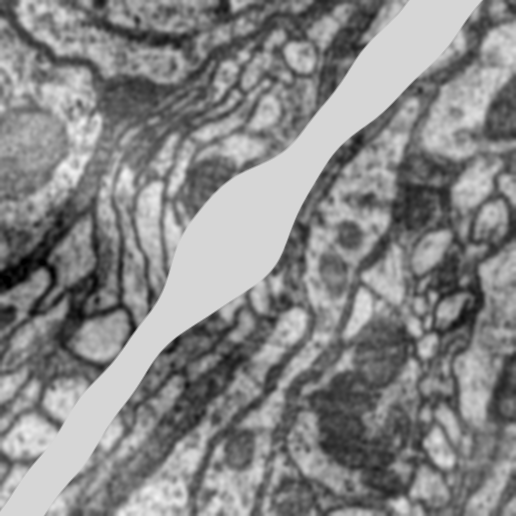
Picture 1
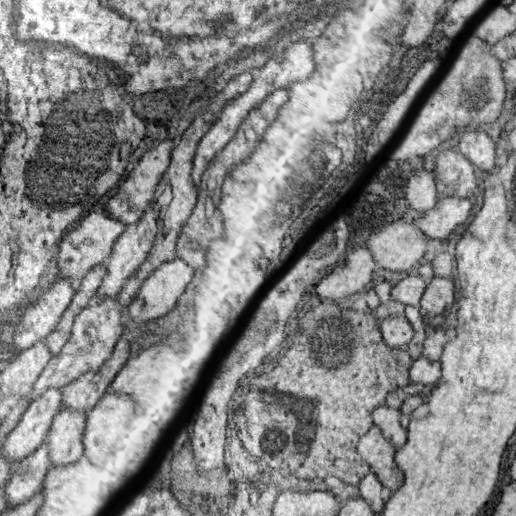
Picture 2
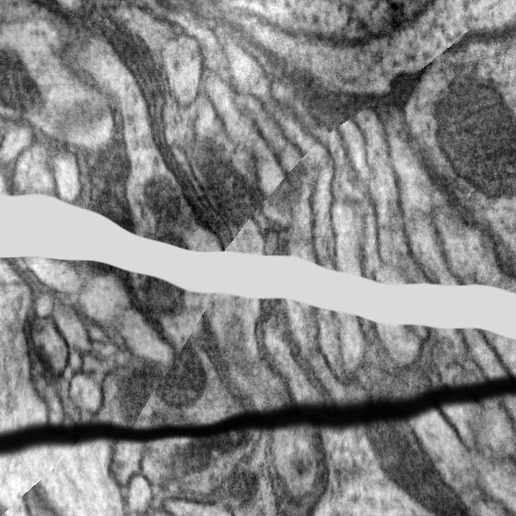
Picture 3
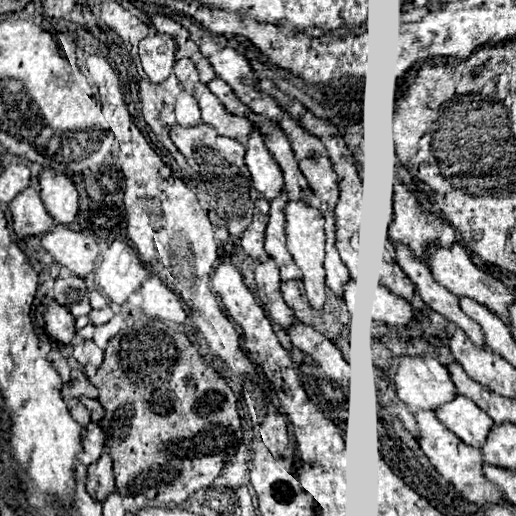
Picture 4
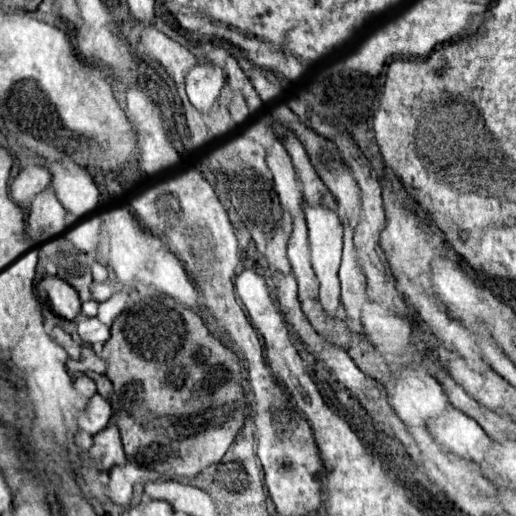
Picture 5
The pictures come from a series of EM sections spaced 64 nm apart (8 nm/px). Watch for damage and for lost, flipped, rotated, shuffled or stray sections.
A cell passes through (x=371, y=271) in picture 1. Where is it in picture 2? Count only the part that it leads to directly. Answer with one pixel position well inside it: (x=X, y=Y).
(x=396, y=248)

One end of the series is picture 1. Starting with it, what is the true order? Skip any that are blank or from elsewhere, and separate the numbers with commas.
1, 5, 4, 3, 2

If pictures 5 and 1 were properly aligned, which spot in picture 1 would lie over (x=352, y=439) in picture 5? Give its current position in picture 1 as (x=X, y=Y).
(x=169, y=460)

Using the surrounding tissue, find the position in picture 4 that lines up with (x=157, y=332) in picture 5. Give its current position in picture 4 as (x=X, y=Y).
(x=147, y=355)

